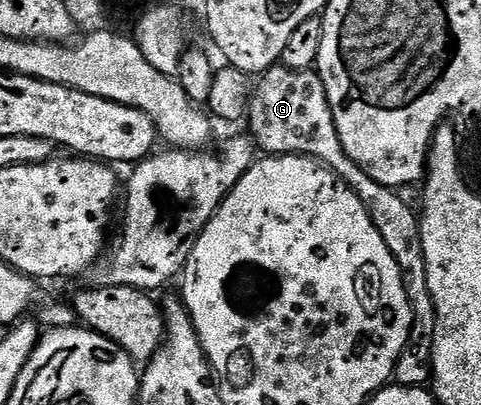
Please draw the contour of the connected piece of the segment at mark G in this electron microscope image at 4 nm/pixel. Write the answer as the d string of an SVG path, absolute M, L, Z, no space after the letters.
M274 65L258 76L259 83L249 95L249 120L251 119L250 138L254 139L258 150L267 155L309 155L312 159L327 164L347 186L352 187L357 197L367 206L385 249L393 253L405 293L411 306L411 332L407 338L401 357L393 376L394 382L401 387L422 387L432 382L431 350L435 336L435 306L429 293L429 277L425 269L425 245L421 241L420 216L402 199L402 194L381 185L365 173L365 169L347 156L341 145L341 137L335 128L329 97L321 81L318 70L298 71L286 65Z

